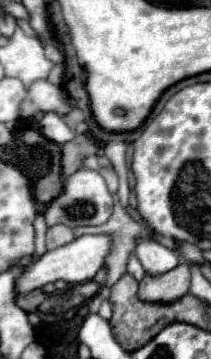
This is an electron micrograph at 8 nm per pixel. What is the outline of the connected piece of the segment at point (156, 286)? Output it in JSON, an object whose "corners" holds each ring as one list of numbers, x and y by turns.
{"corners":[[183,263,177,269,161,275,161,277,149,277,145,275,139,283,139,299,147,303,175,303,183,295,187,295,189,289,189,265]]}

